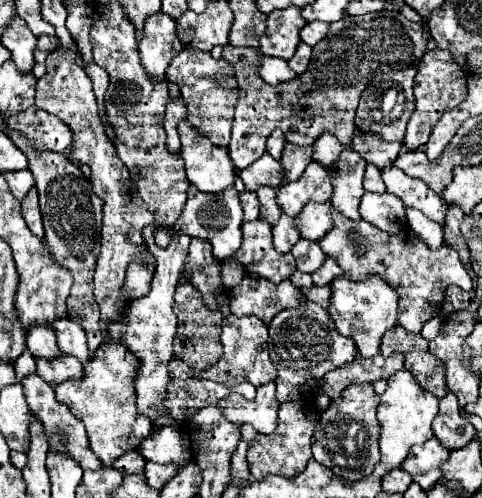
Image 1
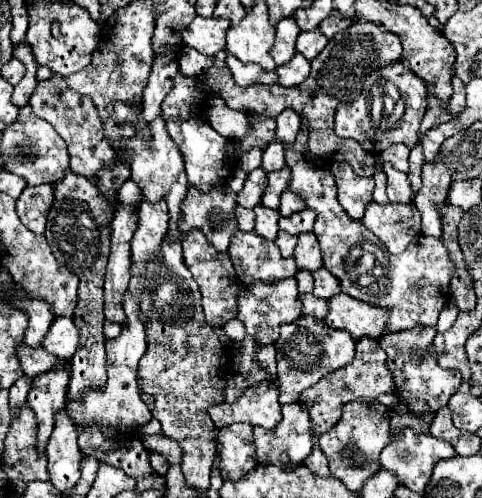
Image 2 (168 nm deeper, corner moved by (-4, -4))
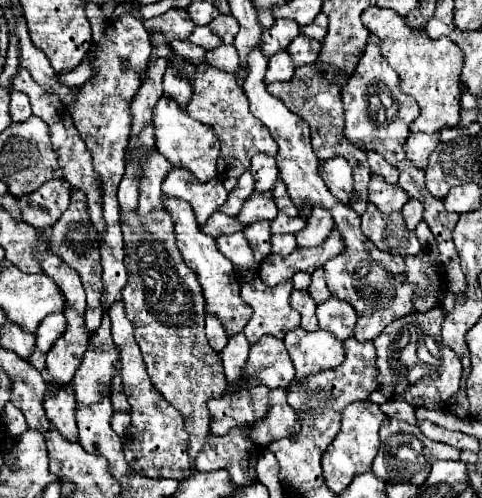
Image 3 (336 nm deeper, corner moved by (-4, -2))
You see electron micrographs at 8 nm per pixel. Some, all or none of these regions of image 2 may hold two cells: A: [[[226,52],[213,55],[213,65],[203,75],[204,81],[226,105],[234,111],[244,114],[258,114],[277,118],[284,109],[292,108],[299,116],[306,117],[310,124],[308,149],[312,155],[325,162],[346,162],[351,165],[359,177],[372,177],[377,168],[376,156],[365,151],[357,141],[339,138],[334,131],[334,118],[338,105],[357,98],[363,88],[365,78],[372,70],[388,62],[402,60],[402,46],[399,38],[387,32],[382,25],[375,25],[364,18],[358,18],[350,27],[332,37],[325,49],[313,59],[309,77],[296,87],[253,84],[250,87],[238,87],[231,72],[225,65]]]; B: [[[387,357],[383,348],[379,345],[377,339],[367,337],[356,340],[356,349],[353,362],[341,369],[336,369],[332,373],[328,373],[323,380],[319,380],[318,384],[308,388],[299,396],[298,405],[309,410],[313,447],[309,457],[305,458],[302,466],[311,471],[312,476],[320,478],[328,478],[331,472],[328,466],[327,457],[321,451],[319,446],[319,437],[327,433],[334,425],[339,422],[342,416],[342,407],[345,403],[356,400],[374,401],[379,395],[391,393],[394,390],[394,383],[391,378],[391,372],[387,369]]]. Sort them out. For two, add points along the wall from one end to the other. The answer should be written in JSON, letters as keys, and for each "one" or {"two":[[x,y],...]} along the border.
{"A":"one","B":"one"}

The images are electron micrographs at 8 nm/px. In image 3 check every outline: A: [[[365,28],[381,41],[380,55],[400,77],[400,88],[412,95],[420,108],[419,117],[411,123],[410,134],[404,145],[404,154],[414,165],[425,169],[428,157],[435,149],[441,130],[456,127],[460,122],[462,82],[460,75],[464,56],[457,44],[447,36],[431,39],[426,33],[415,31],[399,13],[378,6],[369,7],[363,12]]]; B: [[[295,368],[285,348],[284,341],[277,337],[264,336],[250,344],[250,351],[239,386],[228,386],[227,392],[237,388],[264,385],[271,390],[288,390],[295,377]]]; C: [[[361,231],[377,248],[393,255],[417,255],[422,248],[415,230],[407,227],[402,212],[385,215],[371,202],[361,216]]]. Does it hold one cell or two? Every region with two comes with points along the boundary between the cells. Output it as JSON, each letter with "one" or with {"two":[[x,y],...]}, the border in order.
{"A":{"two":[[440,130],[434,130],[429,133],[422,131],[410,132]]},"B":"one","C":"one"}

